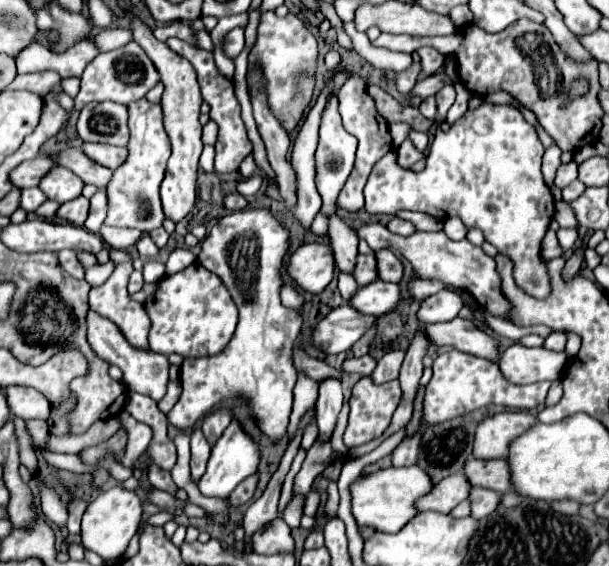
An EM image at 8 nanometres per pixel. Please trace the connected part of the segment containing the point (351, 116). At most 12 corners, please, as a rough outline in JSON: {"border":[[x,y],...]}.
{"border":[[352,74],[338,92],[356,162],[336,206],[358,212],[374,164],[392,148],[386,120]]}

